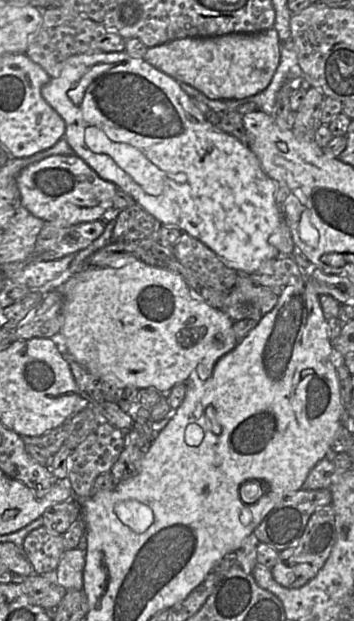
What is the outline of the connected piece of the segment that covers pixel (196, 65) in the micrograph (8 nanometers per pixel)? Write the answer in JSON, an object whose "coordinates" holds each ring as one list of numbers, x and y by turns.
{"coordinates":[[274,27,257,33,186,37,148,48,143,60,212,100,239,100,269,85,280,62,280,39]]}

